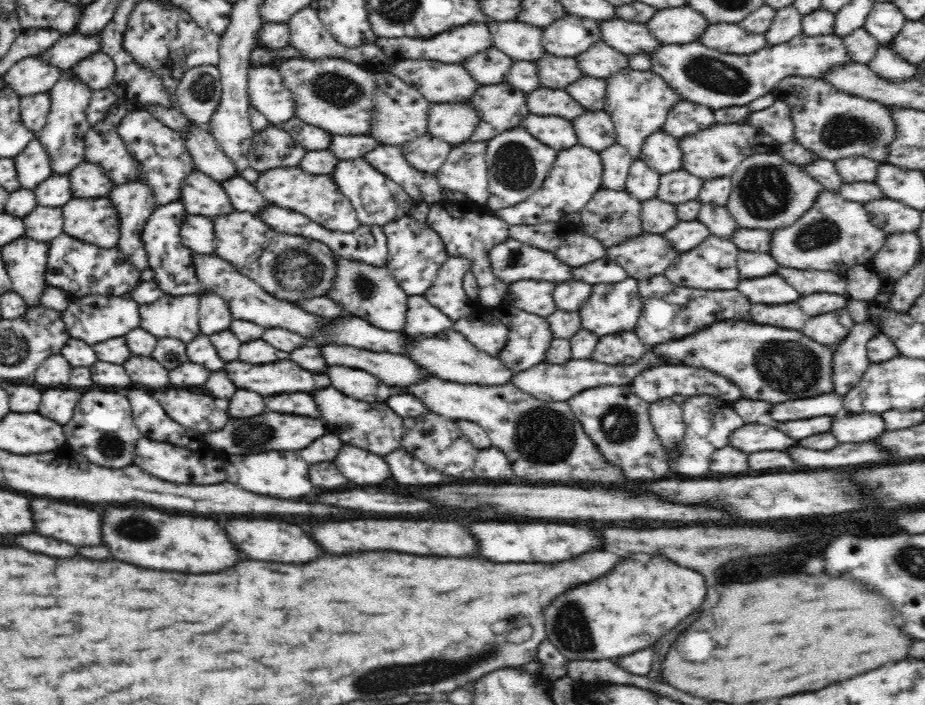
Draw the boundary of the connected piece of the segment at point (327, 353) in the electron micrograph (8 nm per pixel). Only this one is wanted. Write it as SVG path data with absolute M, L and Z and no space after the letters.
M324 346L320 348L322 356L330 366L342 364L358 370L368 370L378 376L384 384L392 386L410 386L428 378L430 374L416 366L412 360L400 354L376 354L376 352L354 348L352 346Z

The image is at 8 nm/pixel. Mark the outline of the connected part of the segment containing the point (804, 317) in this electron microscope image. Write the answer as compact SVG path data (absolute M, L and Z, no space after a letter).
M752 304L750 318L760 324L784 327L788 330L802 331L810 316L802 312L798 304Z

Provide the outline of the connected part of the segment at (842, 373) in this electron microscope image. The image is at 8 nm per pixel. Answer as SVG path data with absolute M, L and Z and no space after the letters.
M876 319L855 324L849 335L833 348L832 382L833 392L843 398L859 382L868 365L867 344L872 336L880 333Z

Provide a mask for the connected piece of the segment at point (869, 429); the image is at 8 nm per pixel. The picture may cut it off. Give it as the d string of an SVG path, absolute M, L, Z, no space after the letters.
M854 413L846 418L834 420L832 434L838 442L865 443L876 440L886 430L880 414Z

